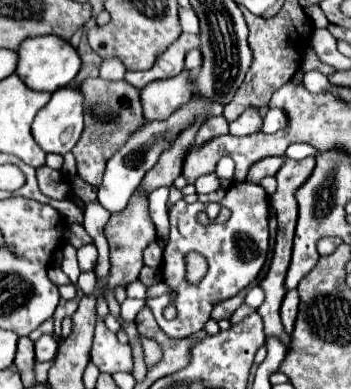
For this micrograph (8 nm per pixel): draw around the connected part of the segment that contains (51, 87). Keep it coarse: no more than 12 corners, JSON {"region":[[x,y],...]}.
{"region":[[57,36],[17,48],[17,76],[55,92],[79,72],[77,50]]}

